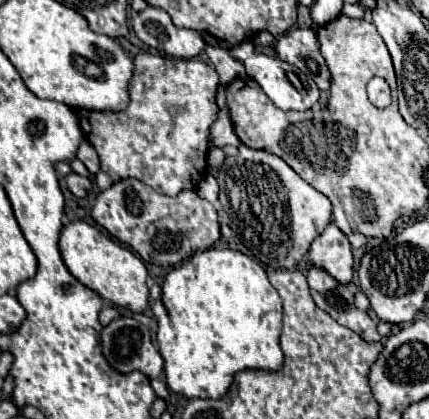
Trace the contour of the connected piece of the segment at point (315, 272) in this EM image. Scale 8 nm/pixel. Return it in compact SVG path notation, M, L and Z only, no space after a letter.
M310 267L308 271L308 285L314 303L332 315L340 325L356 331L366 341L380 341L382 337L376 331L376 323L370 319L368 313L356 309L354 295L358 285L354 281L342 285L338 283L328 271L320 267Z

